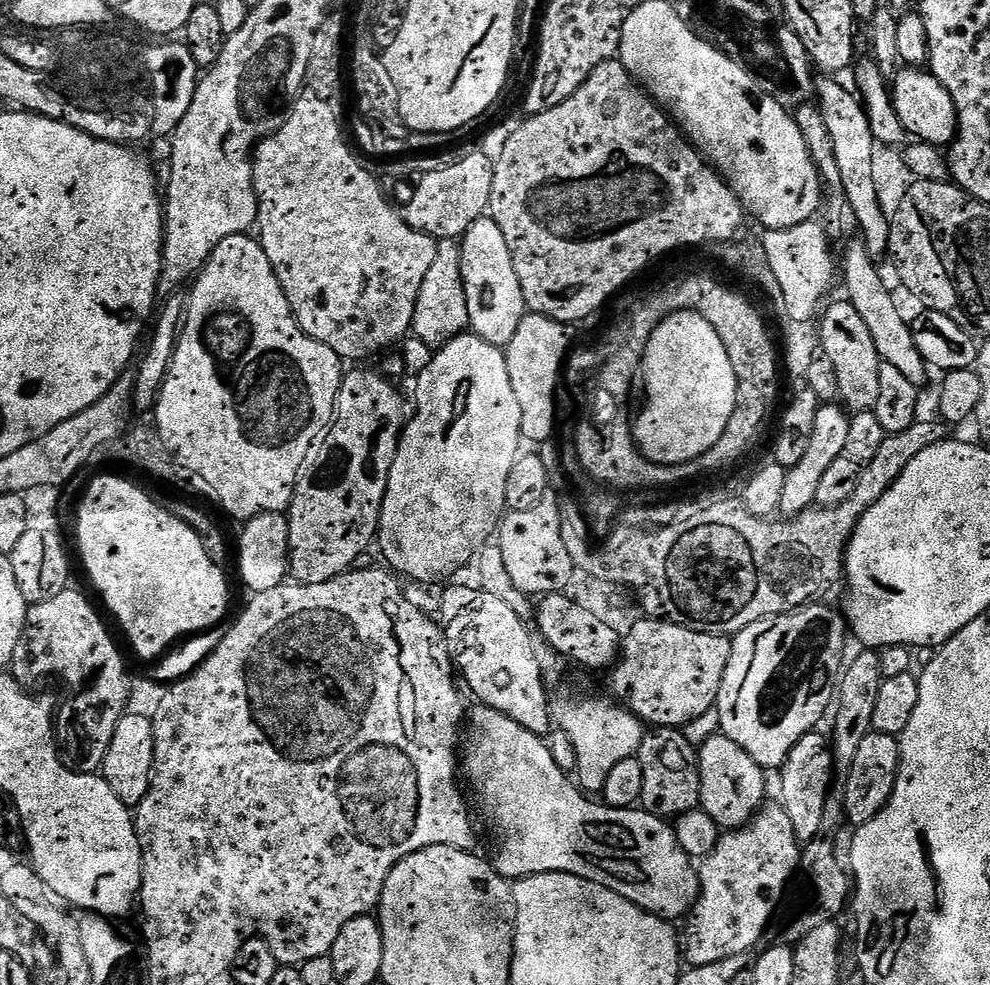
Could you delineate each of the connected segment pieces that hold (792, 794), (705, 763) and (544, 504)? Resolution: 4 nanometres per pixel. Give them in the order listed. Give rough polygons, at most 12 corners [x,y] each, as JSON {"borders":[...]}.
{"borders":[[[808,732],[779,769],[801,842],[821,835],[833,787],[830,740]],[[717,734],[698,748],[700,808],[743,828],[765,803],[765,769]],[[560,498],[505,513],[497,529],[514,587],[563,593],[576,575]]]}

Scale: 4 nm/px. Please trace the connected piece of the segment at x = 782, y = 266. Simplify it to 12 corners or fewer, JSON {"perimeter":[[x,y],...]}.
{"perimeter":[[823,225],[760,242],[791,323],[814,320],[838,278]]}

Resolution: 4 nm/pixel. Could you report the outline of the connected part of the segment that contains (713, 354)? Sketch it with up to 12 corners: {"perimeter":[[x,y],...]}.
{"perimeter":[[675,312],[642,365],[640,451],[703,458],[736,409],[730,354]]}

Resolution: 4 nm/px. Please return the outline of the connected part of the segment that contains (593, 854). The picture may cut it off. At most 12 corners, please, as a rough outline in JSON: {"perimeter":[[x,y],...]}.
{"perimeter":[[481,704],[462,772],[498,875],[624,895],[661,817],[604,816],[543,737]]}

